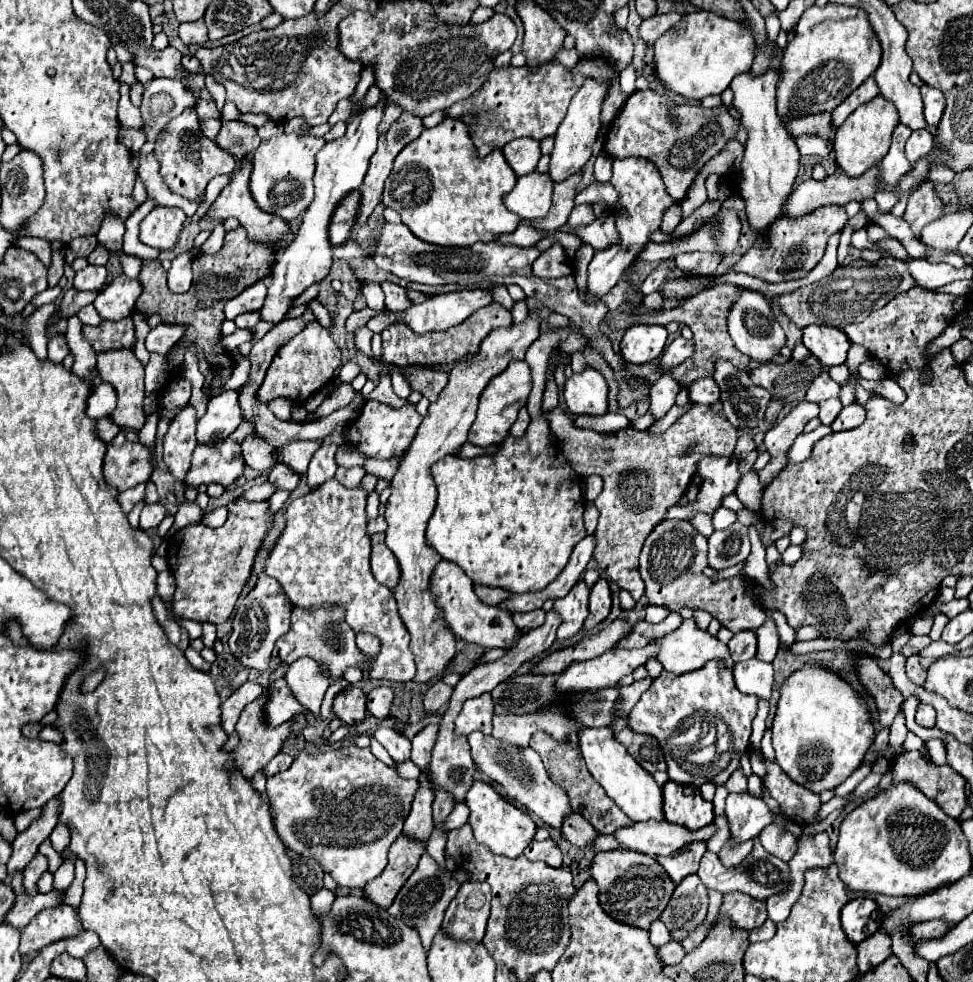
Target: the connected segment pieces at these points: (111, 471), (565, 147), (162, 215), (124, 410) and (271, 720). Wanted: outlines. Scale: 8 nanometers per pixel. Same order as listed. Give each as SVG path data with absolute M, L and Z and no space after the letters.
M119 433L107 445L103 461L103 477L107 485L125 491L149 481L151 471L151 453L141 443L129 441L123 433Z
M585 79L583 87L577 91L577 95L573 97L567 117L563 119L563 123L557 129L555 135L555 149L551 153L551 161L549 161L549 175L553 181L563 181L569 175L577 173L591 157L591 147L597 139L597 131L601 127L599 123L599 111L603 105L603 99L607 95L609 83L607 81L593 81L593 79Z
M155 207L139 225L139 241L155 249L173 249L187 215L177 207Z
M107 351L107 353L99 353L97 355L97 373L105 383L111 383L115 387L117 393L117 407L113 409L113 413L109 415L113 419L115 425L119 425L121 429L131 429L131 431L141 431L141 427L147 421L147 415L143 411L143 365L139 363L139 359L135 357L133 351Z
M279 677L277 681L273 681L267 689L267 703L263 707L263 717L267 727L279 727L281 723L297 717L297 715L305 715L307 723L313 723L315 717L311 715L309 709L305 709L299 699L293 695L293 691L287 687L285 677Z

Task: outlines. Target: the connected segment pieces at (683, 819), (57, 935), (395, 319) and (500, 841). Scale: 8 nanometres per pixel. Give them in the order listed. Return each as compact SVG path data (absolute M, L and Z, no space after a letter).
M675 781L663 785L663 811L667 821L691 827L693 831L715 819L713 805L701 797L695 785L681 785Z
M61 903L57 907L49 907L39 911L35 919L21 929L21 955L35 953L47 943L65 939L65 937L75 937L83 931L79 923L79 915L73 907Z
M463 289L463 291L455 291L455 293L435 295L429 301L419 303L419 305L411 305L409 309L399 311L399 313L379 313L377 317L373 317L367 323L367 327L373 333L383 333L393 323L405 323L417 335L423 335L423 333L429 333L429 331L447 331L449 327L463 323L471 313L475 313L477 309L481 309L481 307L485 307L489 303L491 303L491 293L489 291L485 291L485 289Z
M473 781L471 789L465 795L465 805L469 807L471 815L469 815L469 825L475 833L475 839L483 845L487 845L493 853L497 855L505 855L505 857L517 857L525 851L527 843L531 843L533 835L535 835L535 823L531 821L531 817L527 813L523 813L521 809L513 807L511 803L507 803L503 797L499 797L499 793L483 783L483 781Z

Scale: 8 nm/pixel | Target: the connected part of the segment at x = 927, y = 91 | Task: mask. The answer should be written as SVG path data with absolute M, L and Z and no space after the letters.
M923 85L921 87L921 95L923 95L923 103L925 103L925 121L929 125L937 125L941 115L943 115L943 109L945 109L943 93L939 89Z

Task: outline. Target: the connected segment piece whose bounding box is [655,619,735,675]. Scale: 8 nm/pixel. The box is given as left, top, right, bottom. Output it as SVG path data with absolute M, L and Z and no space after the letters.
M693 619L683 621L679 631L665 635L663 639L655 641L655 645L659 647L657 661L665 671L671 671L675 675L697 671L713 659L723 661L727 669L733 669L735 665L727 645L717 637L707 635L707 631L701 631Z

